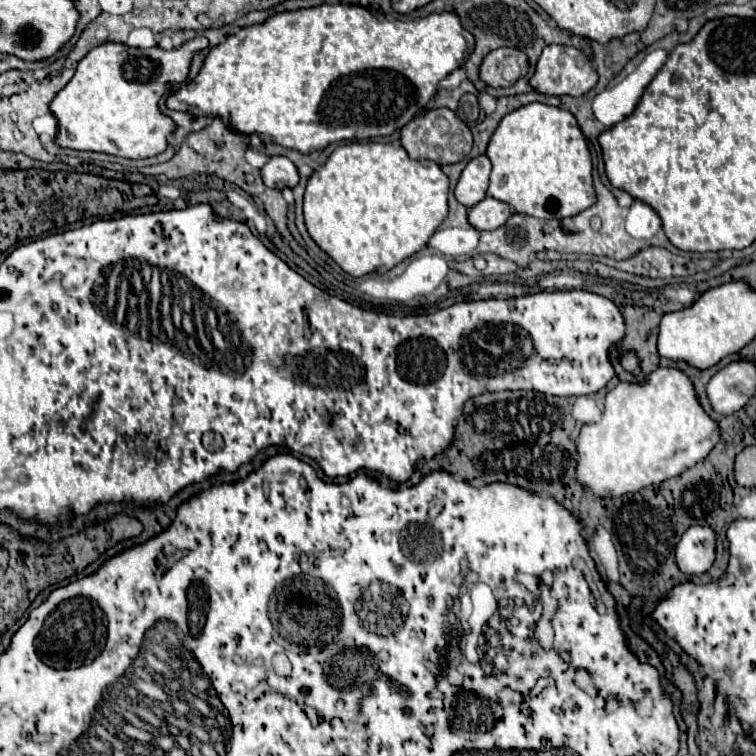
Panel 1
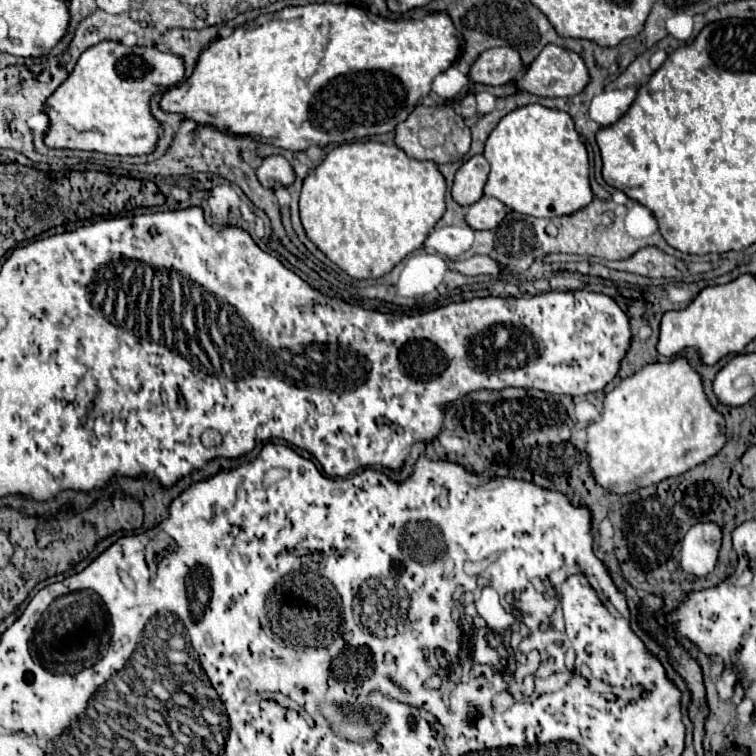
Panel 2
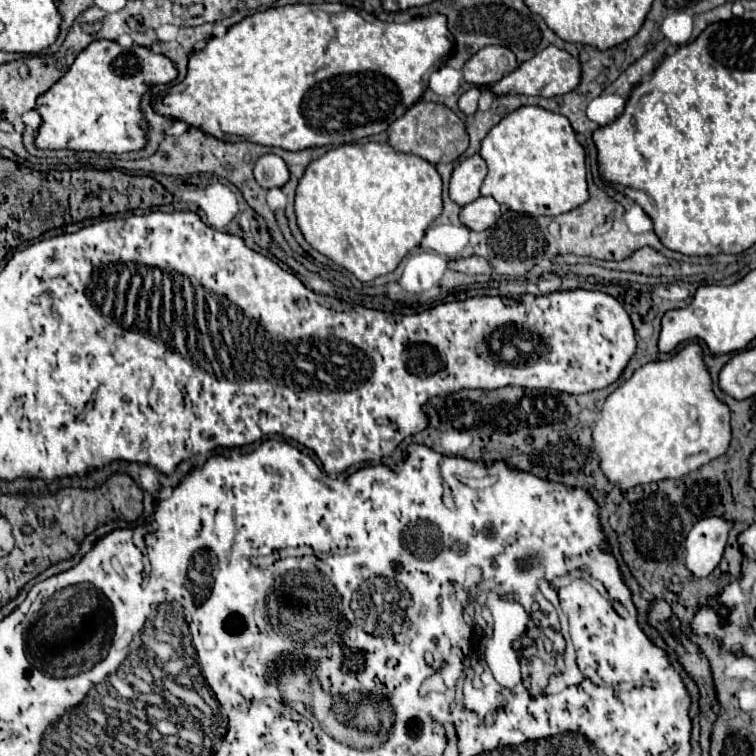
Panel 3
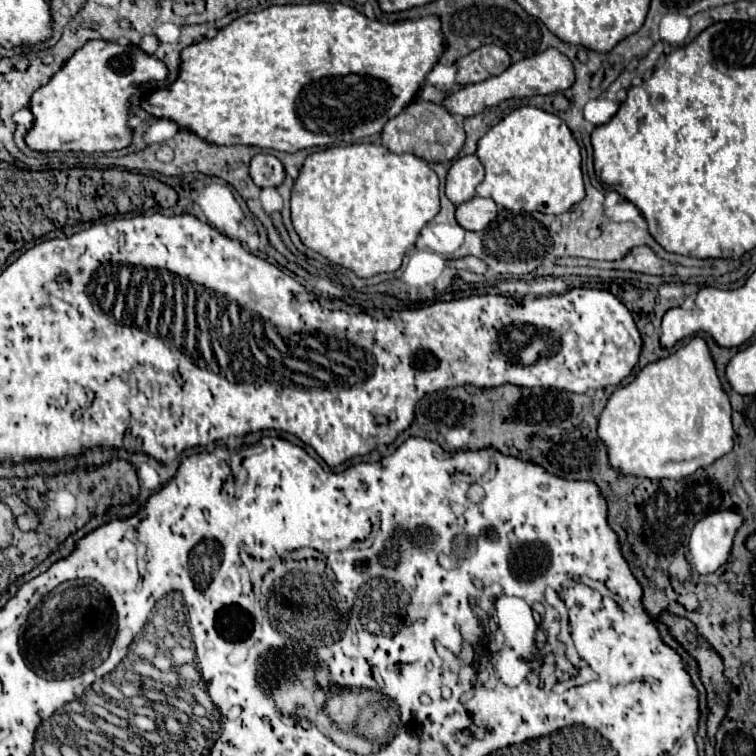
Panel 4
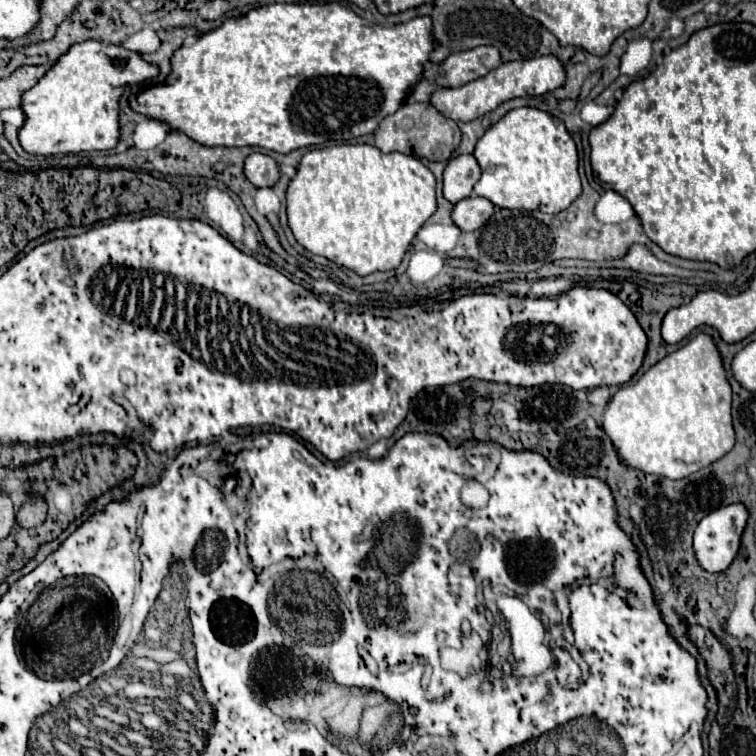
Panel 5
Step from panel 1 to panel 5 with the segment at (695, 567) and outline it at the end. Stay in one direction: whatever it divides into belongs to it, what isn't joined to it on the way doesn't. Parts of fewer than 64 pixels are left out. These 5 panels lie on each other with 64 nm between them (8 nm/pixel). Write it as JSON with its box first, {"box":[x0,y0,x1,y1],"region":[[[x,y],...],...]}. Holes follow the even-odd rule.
{"box":[694,504,748,572],"region":[[[728,504],[710,512],[694,532],[694,550],[700,566],[708,572],[724,572],[738,556],[742,534],[748,522],[748,508],[744,504]]]}

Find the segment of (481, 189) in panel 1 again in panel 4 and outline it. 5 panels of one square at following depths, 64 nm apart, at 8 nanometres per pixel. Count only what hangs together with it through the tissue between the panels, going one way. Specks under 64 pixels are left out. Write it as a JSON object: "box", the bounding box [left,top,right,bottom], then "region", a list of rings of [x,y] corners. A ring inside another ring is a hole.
{"box":[446,156,484,206],"region":[[[462,156],[454,160],[446,176],[446,198],[456,206],[474,198],[474,190],[482,178],[484,168],[476,156]]]}

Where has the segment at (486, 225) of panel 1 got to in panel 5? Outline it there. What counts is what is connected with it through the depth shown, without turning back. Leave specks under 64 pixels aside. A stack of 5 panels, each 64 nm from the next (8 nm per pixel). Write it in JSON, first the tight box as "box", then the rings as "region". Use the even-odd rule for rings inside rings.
{"box":[452,196,492,230],"region":[[[468,196],[454,204],[452,220],[460,230],[476,230],[492,216],[492,204],[480,196]]]}

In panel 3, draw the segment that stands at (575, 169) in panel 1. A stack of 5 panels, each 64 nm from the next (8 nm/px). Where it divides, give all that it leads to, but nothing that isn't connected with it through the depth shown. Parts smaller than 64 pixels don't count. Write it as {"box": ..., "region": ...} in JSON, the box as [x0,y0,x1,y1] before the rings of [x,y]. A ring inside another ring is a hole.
{"box":[480,106,588,216],"region":[[[522,106],[504,116],[482,140],[480,156],[488,164],[488,176],[480,188],[482,196],[492,196],[498,204],[532,216],[558,216],[570,212],[588,200],[586,186],[586,154],[566,116],[554,114],[538,106]]]}

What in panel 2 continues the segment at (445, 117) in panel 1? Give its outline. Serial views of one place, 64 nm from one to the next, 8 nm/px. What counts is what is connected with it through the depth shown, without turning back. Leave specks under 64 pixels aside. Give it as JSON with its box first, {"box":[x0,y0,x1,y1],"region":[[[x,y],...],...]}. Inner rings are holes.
{"box":[394,106,470,164],"region":[[[416,106],[408,120],[400,122],[394,130],[394,144],[416,160],[434,160],[436,164],[458,162],[470,150],[470,130],[462,116],[454,112],[452,106]]]}

